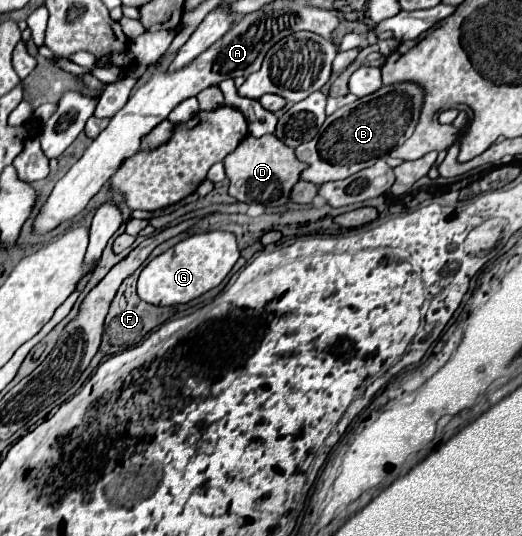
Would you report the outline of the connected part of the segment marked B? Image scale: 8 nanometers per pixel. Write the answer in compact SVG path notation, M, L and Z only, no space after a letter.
M399 82L393 86L381 86L381 90L327 116L325 126L321 126L321 134L309 144L305 142L295 148L295 156L307 164L301 178L319 186L329 180L343 180L363 168L373 166L395 146L401 146L407 138L411 138L421 116L423 96L425 92L415 82Z

